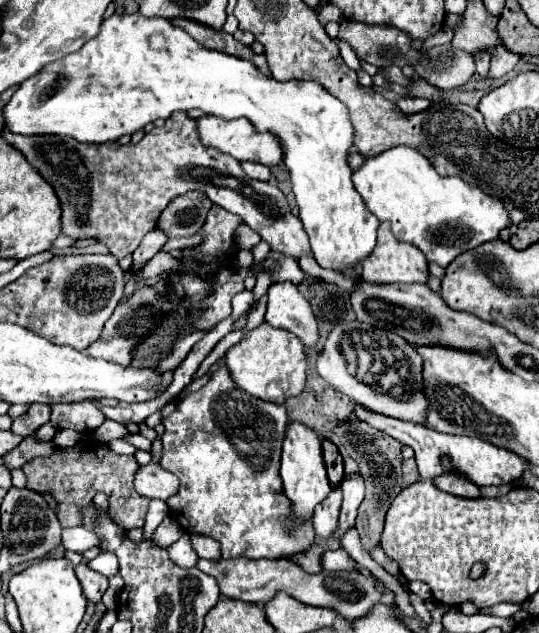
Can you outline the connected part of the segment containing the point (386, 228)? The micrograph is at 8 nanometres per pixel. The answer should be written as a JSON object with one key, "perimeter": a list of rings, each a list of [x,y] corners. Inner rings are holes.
{"perimeter":[[[382,222],[378,228],[378,244],[374,252],[362,262],[360,278],[370,284],[410,284],[410,282],[428,282],[428,276],[430,272],[426,256],[418,248],[406,242],[398,242],[390,230],[390,224]]]}

